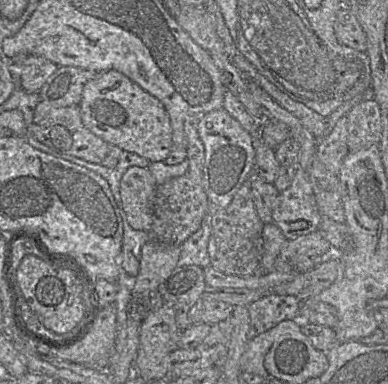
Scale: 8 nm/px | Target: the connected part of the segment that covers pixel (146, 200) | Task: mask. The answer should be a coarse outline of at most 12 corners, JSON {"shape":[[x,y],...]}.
{"shape":[[131,166],[120,181],[129,225],[150,232],[157,184]]}

